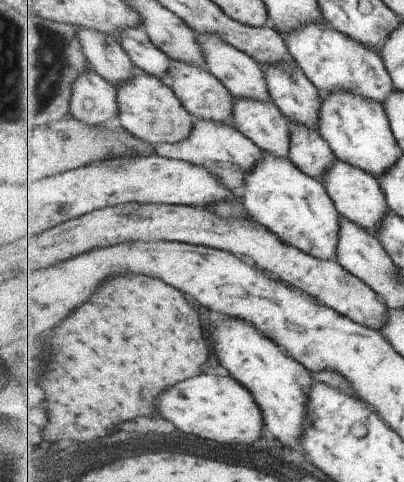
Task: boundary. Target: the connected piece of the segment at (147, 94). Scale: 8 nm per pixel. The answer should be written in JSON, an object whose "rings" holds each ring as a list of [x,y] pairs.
{"rings":[[[137,69],[133,80],[129,80],[129,84],[121,84],[118,89],[120,95],[117,100],[120,101],[121,116],[117,116],[111,124],[114,128],[125,128],[136,139],[153,145],[180,143],[181,140],[189,140],[189,136],[193,136],[196,118],[181,104],[180,97],[173,89],[160,78]]]}

